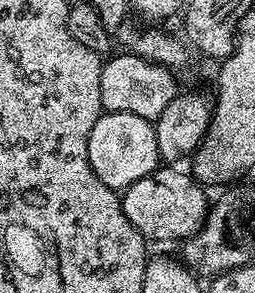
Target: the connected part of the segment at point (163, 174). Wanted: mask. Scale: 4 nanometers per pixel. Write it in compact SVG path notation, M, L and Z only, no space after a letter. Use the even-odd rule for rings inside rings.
M159 167L151 175L139 179L139 183L131 183L131 187L120 194L121 206L127 219L150 242L180 243L204 226L206 190L186 170L185 173L181 167Z

